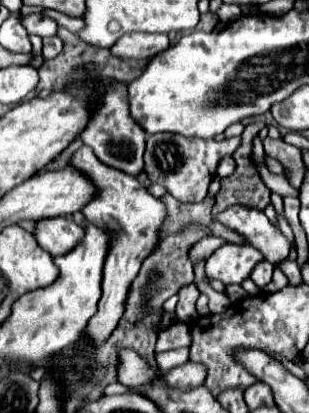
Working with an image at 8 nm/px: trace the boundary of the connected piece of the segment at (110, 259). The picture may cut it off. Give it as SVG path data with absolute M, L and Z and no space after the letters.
M83 145L81 149L73 153L69 165L83 171L83 175L87 175L87 179L95 185L95 197L81 209L87 223L95 227L105 227L109 231L113 231L117 223L121 231L117 239L121 241L121 235L125 235L129 243L129 245L115 245L115 239L111 235L111 247L107 251L107 259L103 265L103 283L101 283L103 295L99 299L97 313L89 319L89 325L87 325L87 335L91 335L95 343L103 343L111 335L111 331L117 327L117 321L123 315L127 289L131 281L135 279L135 275L139 273L141 261L153 251L153 247L159 241L159 227L165 217L165 205L153 195L149 195L135 177L123 175L123 171L115 171L113 167L99 163L99 159L95 159L95 153L87 145Z

